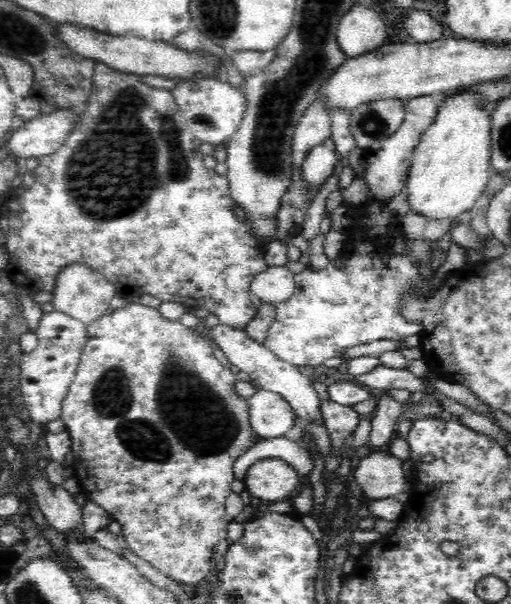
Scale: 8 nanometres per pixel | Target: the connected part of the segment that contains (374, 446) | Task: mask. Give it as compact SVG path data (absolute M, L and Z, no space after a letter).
M384 393L380 395L380 399L377 399L377 407L371 415L371 432L369 433L369 440L366 441L366 445L373 452L389 450L390 443L394 439L394 435L397 435L396 419L402 415L402 404L396 401L394 398Z

